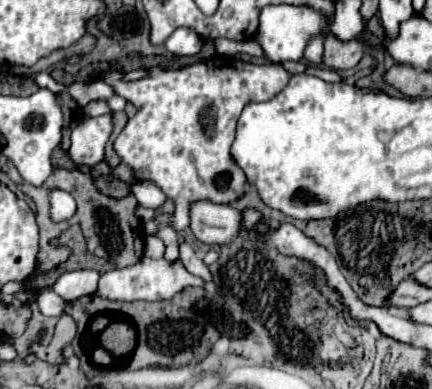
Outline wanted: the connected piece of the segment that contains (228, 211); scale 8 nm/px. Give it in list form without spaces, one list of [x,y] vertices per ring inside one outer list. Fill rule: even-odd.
[[[198,202],[190,210],[192,234],[204,244],[228,244],[240,236],[242,212],[228,204]]]

